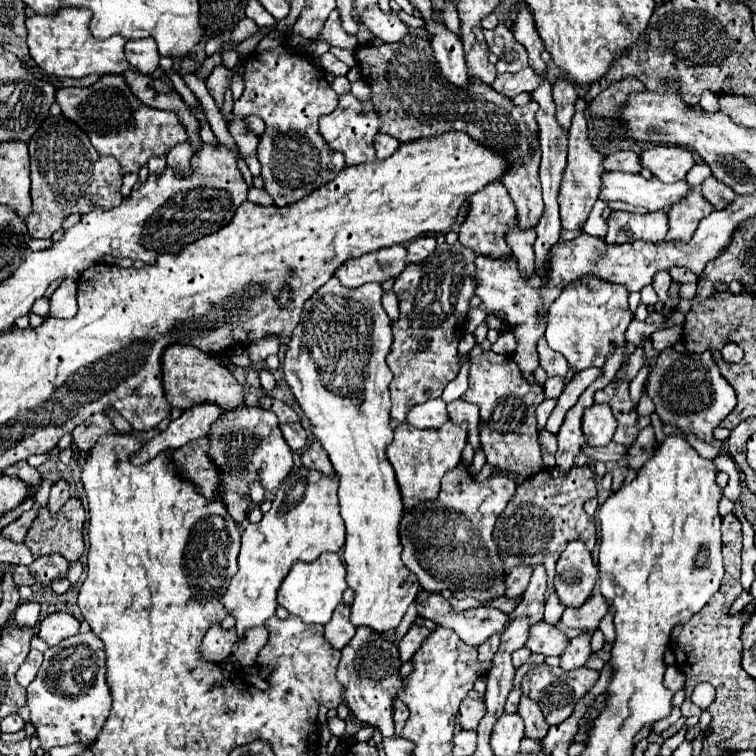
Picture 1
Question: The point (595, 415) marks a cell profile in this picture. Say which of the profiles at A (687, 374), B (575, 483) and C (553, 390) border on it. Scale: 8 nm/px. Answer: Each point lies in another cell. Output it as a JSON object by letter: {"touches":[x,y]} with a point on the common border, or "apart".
{"A":"apart","B":"apart","C":"apart"}

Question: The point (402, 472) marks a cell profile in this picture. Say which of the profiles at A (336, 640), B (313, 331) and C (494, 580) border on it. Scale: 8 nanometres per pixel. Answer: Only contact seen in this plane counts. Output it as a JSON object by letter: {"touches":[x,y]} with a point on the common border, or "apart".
{"A":"apart","B":{"touches":[393,469]},"C":{"touches":[438,490]}}

